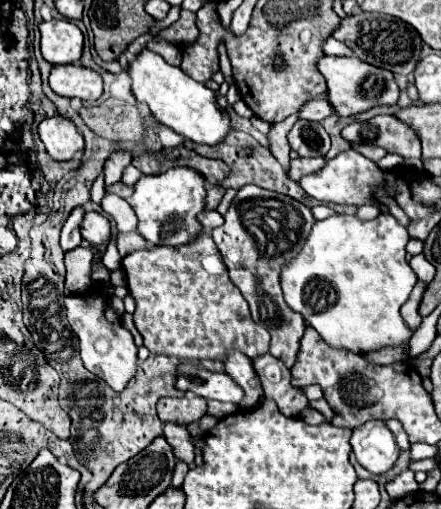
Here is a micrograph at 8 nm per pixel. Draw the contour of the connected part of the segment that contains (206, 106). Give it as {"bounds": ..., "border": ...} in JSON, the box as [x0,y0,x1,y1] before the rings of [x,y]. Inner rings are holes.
{"bounds":[127,48,231,146],"border":[[[143,48],[143,52],[139,52],[129,62],[127,74],[131,78],[131,94],[139,102],[145,102],[149,106],[157,122],[169,126],[171,130],[185,136],[187,140],[213,146],[221,142],[231,130],[229,114],[217,106],[215,92],[205,88],[201,82],[189,78],[181,68],[167,64],[163,56]]]}

